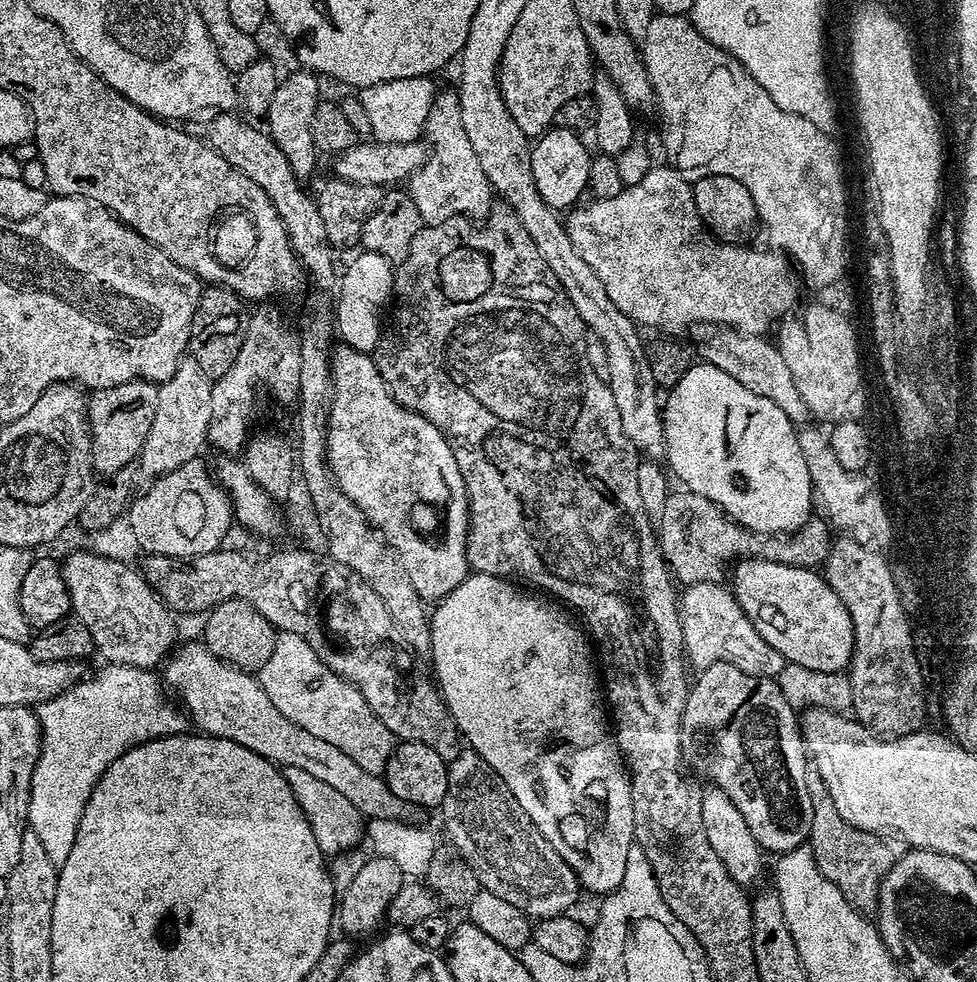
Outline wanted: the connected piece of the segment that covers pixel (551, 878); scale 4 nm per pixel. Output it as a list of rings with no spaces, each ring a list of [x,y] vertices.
[[[461,750],[447,765],[448,785],[442,805],[447,839],[466,858],[481,889],[506,898],[506,902],[518,906],[529,918],[545,920],[565,915],[576,895],[582,892],[576,872],[530,822],[506,782],[471,750]]]

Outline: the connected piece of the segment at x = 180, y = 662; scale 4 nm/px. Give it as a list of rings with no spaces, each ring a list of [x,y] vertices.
[[[203,642],[181,643],[167,657],[163,665],[162,680],[169,689],[176,691],[175,699],[181,700],[183,711],[197,724],[205,736],[226,738],[254,750],[262,758],[281,769],[293,768],[311,774],[318,782],[326,782],[330,790],[338,790],[368,820],[403,820],[411,817],[413,805],[407,804],[390,790],[383,775],[362,770],[348,754],[338,750],[323,738],[294,726],[274,702],[270,702],[266,690],[251,672],[243,672],[232,664],[223,664]]]

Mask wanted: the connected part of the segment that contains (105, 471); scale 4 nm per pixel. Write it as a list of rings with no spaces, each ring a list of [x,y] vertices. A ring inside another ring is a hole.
[[[131,380],[122,382],[122,386],[97,388],[87,397],[86,415],[88,432],[92,436],[92,466],[101,477],[109,476],[129,467],[139,457],[146,434],[150,434],[150,426],[154,426],[158,419],[158,387],[148,380]]]

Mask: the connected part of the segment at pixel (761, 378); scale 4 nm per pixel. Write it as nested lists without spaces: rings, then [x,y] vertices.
[[[717,327],[700,344],[699,359],[706,364],[713,364],[722,374],[730,374],[734,382],[742,382],[746,390],[754,390],[754,394],[762,394],[762,398],[770,398],[786,418],[790,418],[793,425],[800,426],[809,419],[810,413],[806,402],[802,402],[802,394],[798,394],[798,386],[794,377],[779,352],[777,345],[765,337],[747,336],[745,332],[736,332],[732,328]]]

